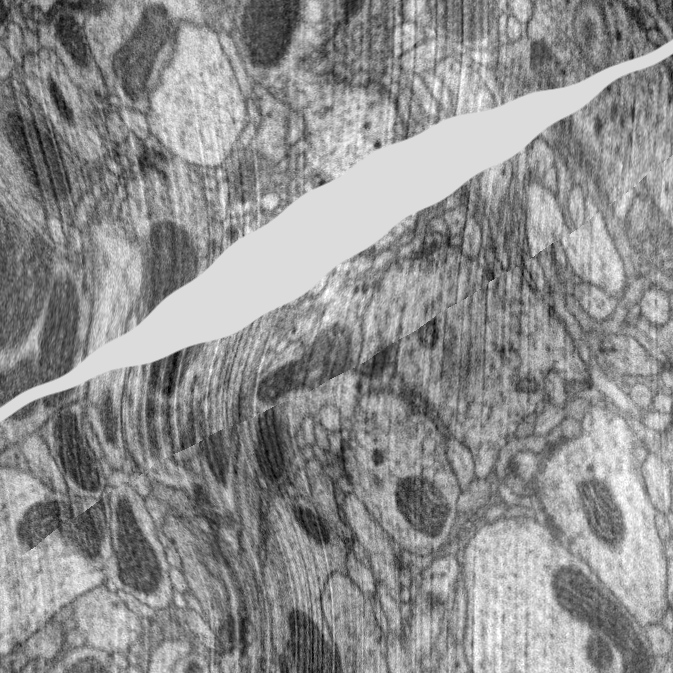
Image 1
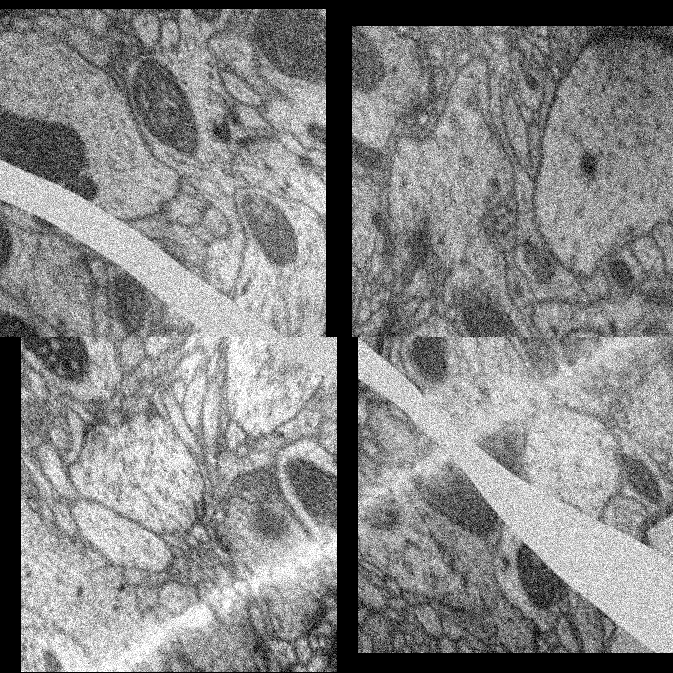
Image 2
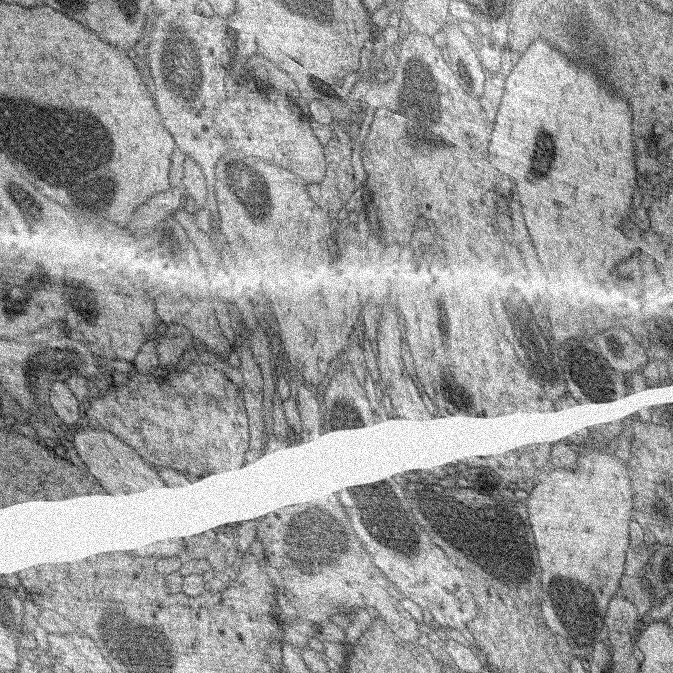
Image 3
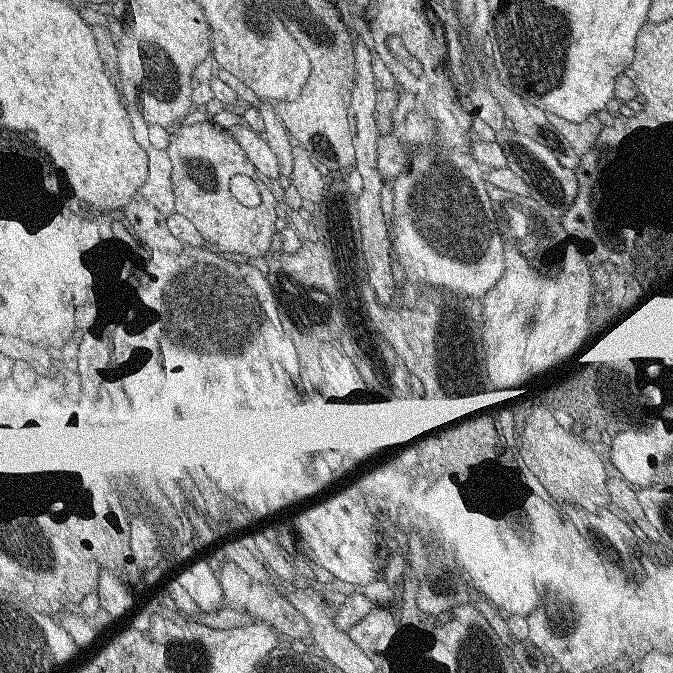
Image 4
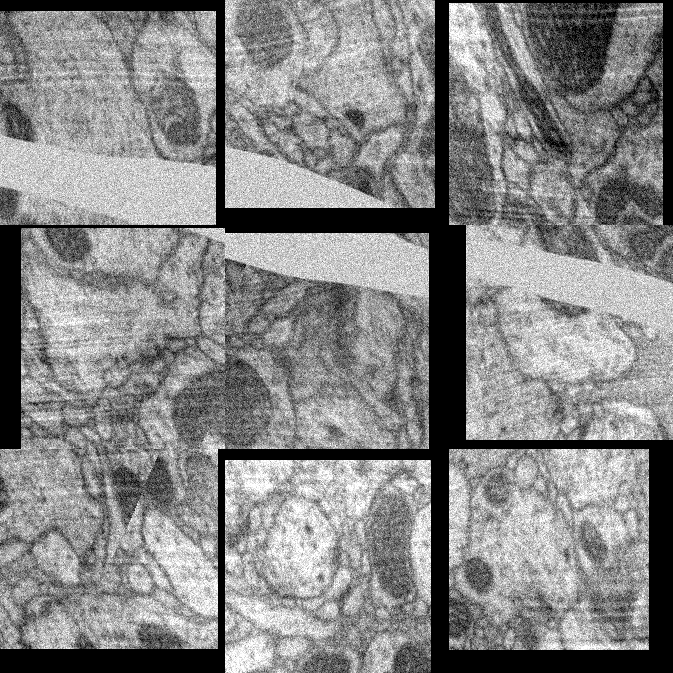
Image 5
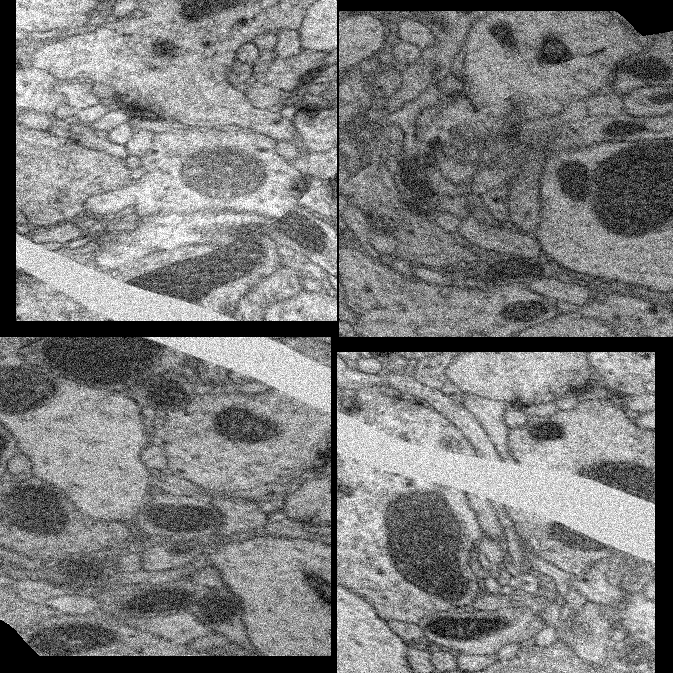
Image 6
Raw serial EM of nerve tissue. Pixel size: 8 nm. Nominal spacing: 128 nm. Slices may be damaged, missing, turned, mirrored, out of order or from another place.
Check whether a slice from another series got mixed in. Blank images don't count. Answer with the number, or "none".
none

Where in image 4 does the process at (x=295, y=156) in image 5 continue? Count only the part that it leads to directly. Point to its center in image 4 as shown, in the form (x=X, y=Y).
(x=265, y=157)

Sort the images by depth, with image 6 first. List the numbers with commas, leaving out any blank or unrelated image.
6, 3, 2, 1, 4, 5

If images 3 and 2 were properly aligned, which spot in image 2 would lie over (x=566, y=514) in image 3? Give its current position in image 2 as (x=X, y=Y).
(x=570, y=443)

